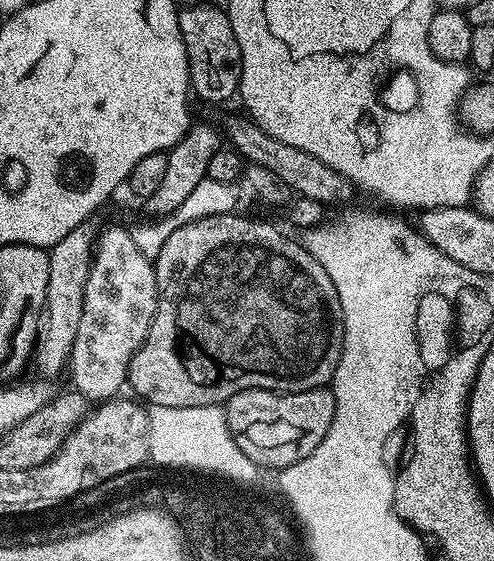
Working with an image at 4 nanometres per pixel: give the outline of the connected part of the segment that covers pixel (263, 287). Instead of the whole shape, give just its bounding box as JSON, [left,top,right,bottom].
[127,213,343,407]

